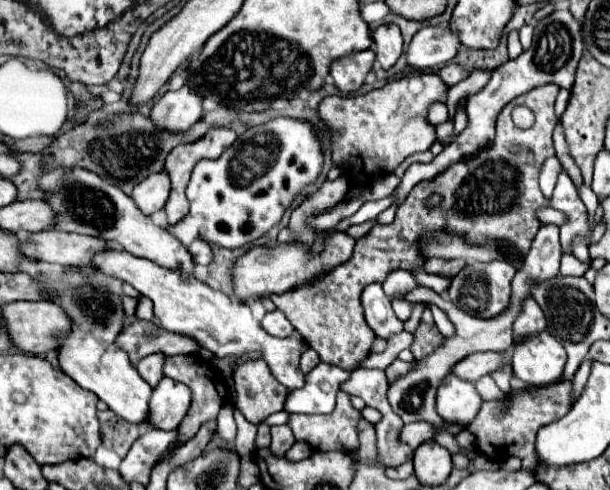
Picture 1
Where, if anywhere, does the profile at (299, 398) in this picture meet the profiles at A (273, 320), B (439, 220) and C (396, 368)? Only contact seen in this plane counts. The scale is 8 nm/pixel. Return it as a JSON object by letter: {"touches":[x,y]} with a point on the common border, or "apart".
{"A":"apart","B":{"touches":[335,365]},"C":"apart"}

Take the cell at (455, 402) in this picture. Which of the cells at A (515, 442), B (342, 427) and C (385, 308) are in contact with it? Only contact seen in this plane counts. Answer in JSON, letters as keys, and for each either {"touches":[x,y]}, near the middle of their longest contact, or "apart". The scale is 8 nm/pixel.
{"A":{"touches":[476,415]},"B":"apart","C":"apart"}

